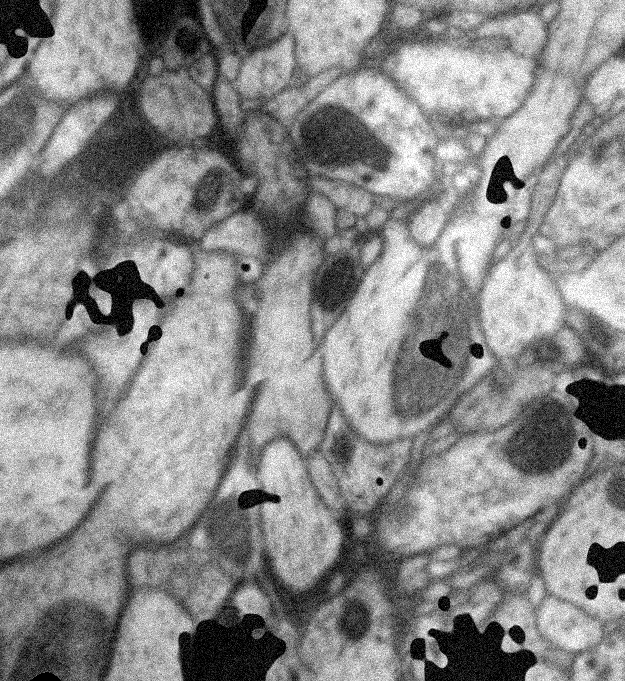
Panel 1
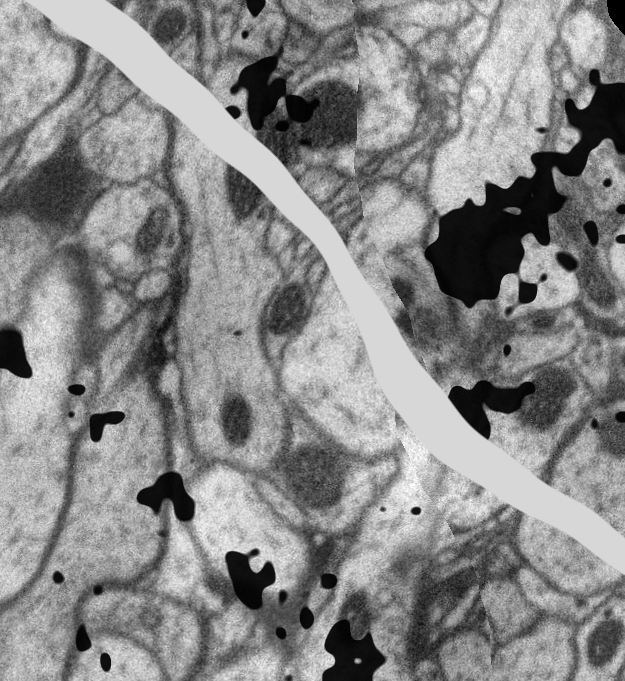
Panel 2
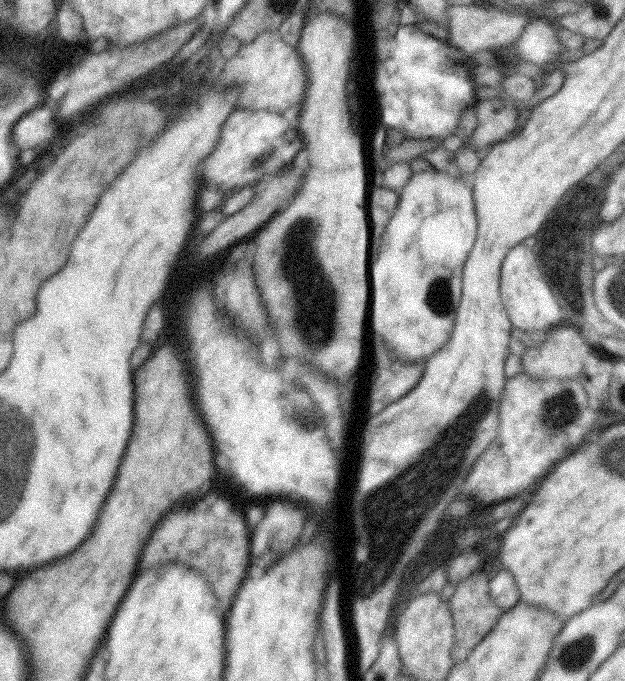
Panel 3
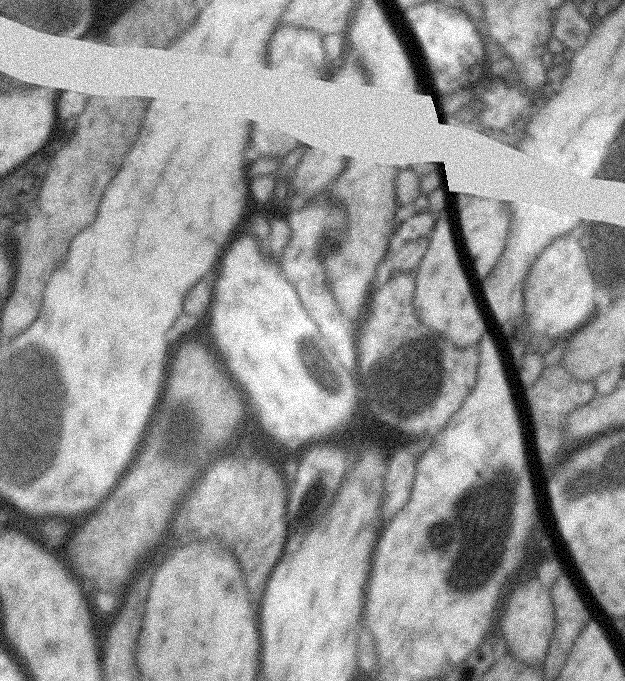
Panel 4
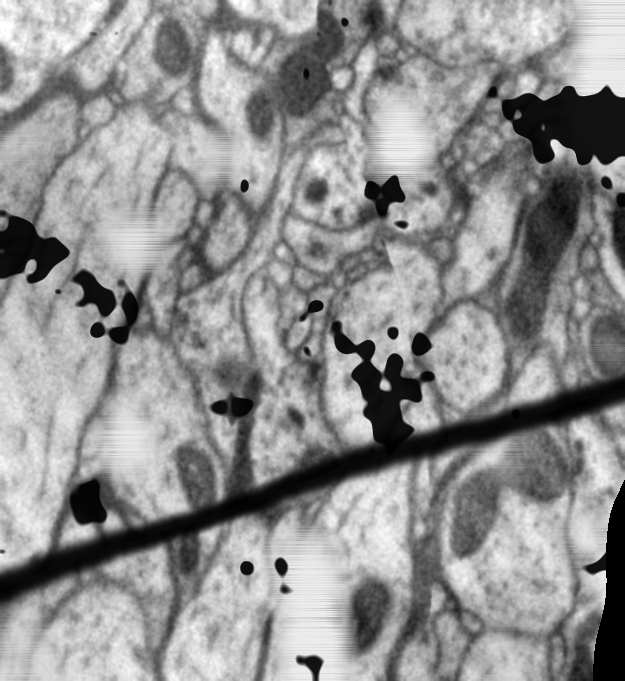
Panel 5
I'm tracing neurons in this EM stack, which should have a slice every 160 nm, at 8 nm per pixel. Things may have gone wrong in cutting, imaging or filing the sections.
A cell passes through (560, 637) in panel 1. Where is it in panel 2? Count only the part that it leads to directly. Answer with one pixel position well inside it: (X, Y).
(536, 589)

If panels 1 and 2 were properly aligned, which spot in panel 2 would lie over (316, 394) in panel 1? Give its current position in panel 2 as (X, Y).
(263, 437)

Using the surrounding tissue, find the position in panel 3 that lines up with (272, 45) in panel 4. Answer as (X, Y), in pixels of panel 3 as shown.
(245, 119)

